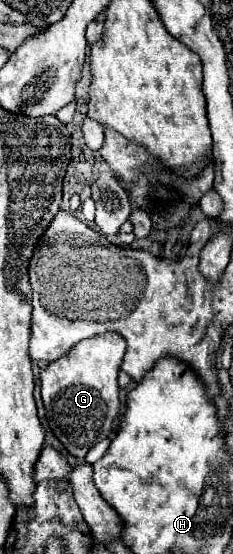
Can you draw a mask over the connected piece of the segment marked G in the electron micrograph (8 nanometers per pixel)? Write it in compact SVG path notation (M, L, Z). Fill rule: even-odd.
M105 332L81 340L65 356L49 362L49 366L41 370L41 398L49 428L71 456L85 458L95 444L109 436L121 408L117 374L123 356L125 340L121 340L117 332Z

